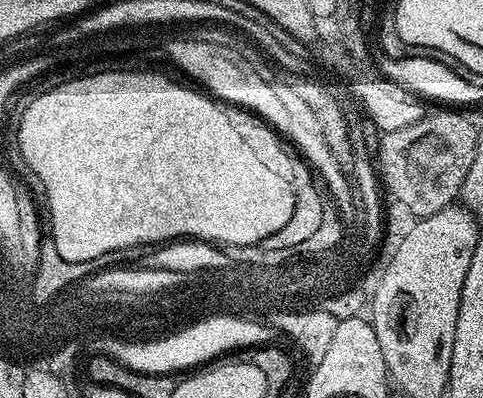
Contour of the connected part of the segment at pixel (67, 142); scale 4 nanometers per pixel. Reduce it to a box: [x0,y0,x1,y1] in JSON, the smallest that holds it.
[20,71,290,263]

